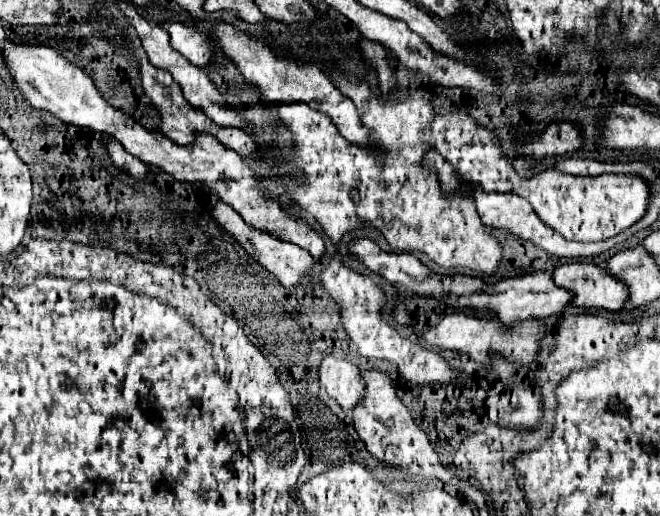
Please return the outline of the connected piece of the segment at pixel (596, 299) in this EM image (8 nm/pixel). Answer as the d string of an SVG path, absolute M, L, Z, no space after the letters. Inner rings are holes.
M573 263L561 265L553 271L553 279L557 287L567 287L573 293L571 305L579 309L605 309L605 311L619 311L627 299L627 287L607 275L599 265L593 263Z

